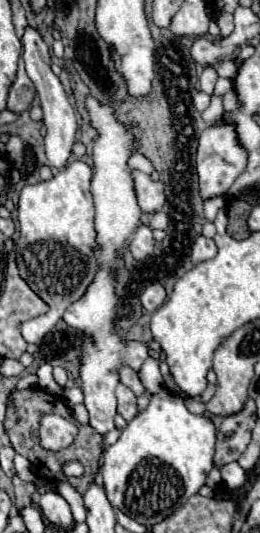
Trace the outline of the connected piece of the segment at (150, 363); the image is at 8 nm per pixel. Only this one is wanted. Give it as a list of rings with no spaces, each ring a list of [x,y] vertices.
[[[150,356],[144,360],[142,368],[138,370],[138,378],[140,378],[140,382],[144,384],[144,388],[150,394],[156,394],[158,390],[164,388],[164,378],[162,378],[162,374],[158,370],[158,360],[154,360]]]

